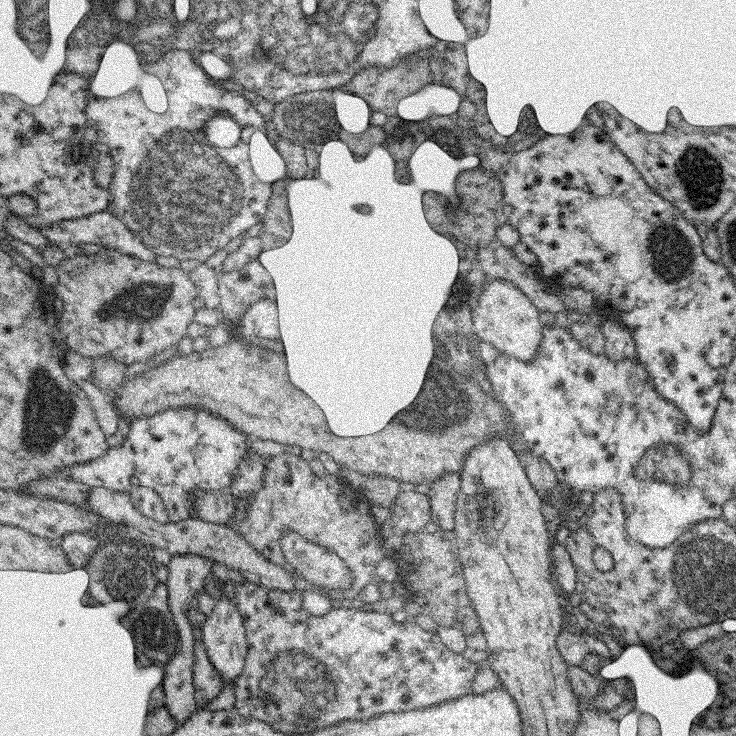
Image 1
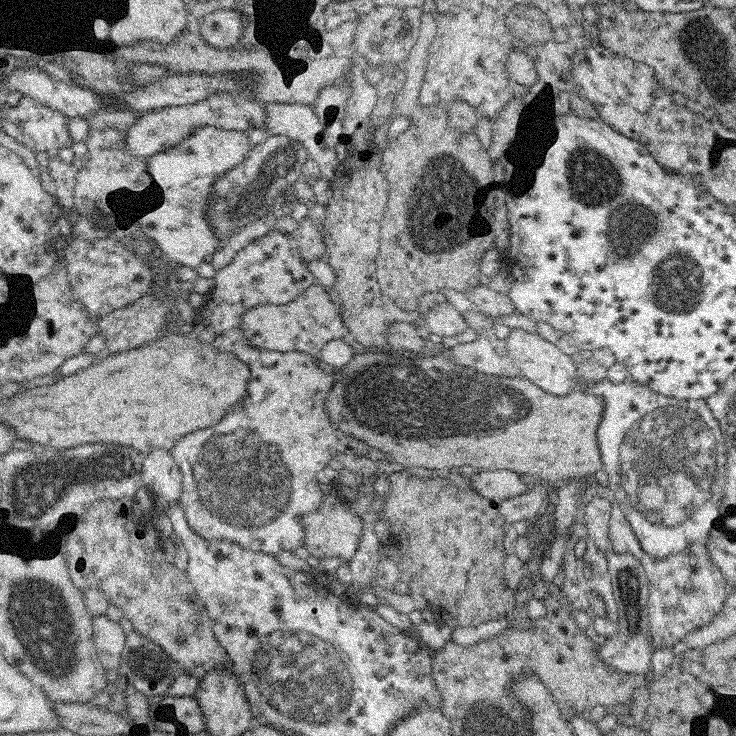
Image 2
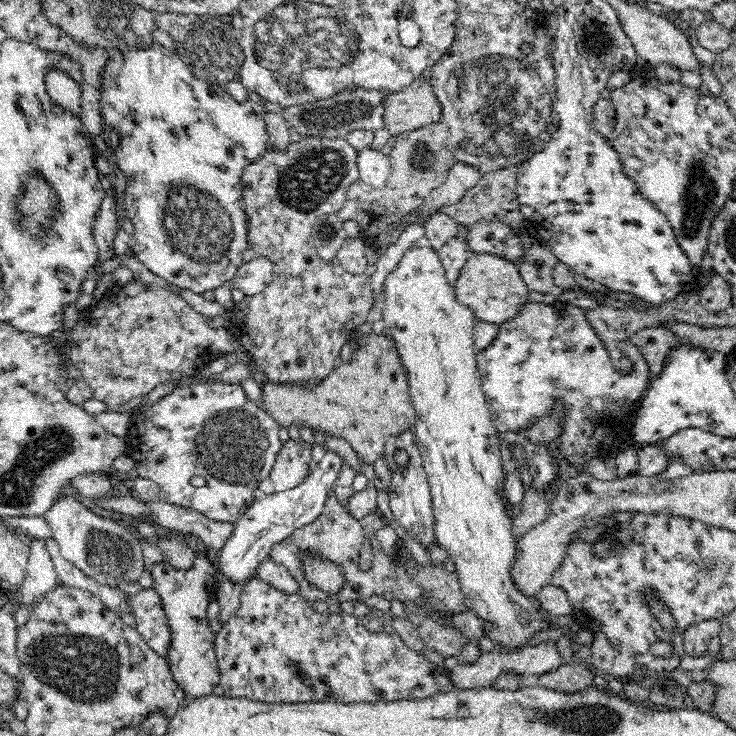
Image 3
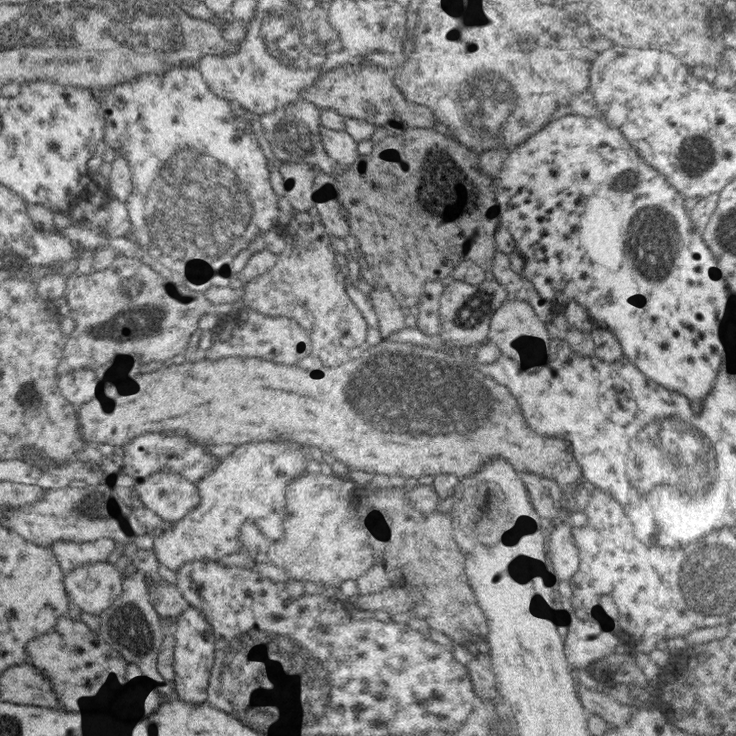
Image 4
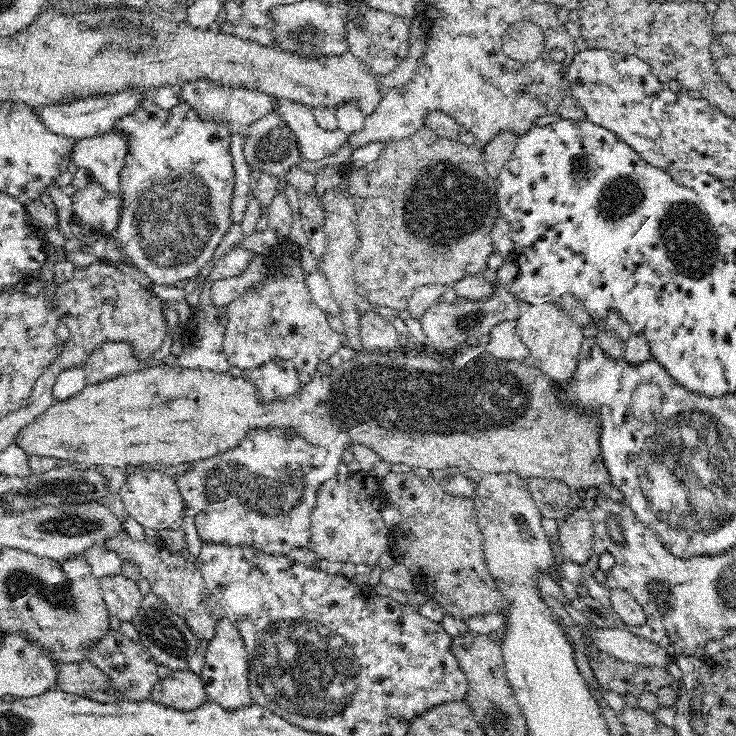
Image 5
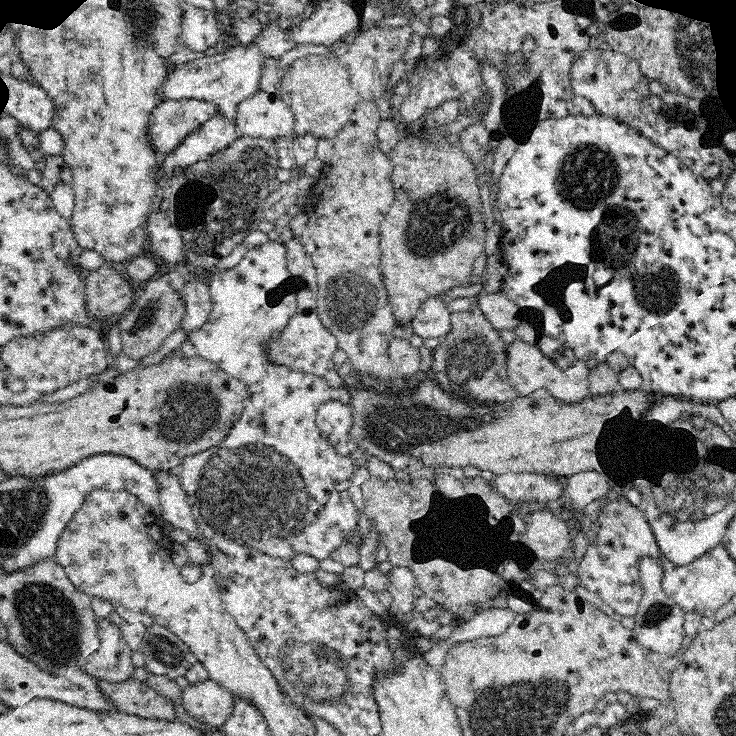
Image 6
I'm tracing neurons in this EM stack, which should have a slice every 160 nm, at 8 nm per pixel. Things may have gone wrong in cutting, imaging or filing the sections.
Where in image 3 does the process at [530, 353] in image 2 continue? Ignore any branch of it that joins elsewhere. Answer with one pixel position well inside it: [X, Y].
[490, 284]

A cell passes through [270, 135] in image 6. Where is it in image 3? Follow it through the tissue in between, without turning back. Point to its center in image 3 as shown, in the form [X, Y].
[373, 167]

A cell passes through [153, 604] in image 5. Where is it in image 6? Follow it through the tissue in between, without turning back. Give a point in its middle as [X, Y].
[165, 654]

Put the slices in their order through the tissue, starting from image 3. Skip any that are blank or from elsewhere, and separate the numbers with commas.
3, 1, 4, 5, 2, 6

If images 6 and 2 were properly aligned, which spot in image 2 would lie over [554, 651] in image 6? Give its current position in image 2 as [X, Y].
[541, 665]

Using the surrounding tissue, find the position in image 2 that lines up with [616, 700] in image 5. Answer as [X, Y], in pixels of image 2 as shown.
[585, 704]

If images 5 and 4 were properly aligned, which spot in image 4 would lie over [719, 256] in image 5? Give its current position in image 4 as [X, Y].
[681, 265]

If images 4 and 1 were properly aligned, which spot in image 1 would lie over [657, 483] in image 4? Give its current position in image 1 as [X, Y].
[650, 485]

